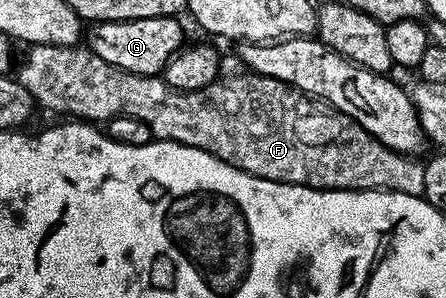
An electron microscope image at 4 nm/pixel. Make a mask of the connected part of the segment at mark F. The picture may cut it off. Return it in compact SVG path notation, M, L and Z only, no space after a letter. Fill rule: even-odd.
M33 44L26 49L27 57L23 60L23 65L19 68L17 79L21 86L25 86L25 90L29 90L29 94L34 98L36 105L40 109L48 108L51 112L64 112L64 117L74 118L79 122L106 122L124 116L125 118L137 118L141 122L145 122L145 126L149 126L152 137L157 140L168 140L169 142L177 142L185 146L193 146L197 150L205 150L209 154L213 154L217 158L221 158L221 162L229 162L229 166L233 166L242 172L253 174L257 178L265 178L273 182L281 182L282 184L296 184L297 186L309 186L310 188L350 188L352 190L382 190L384 192L400 192L401 194L409 194L410 196L423 196L425 190L425 170L423 169L424 161L416 158L414 155L406 152L394 152L381 142L377 142L377 138L373 138L373 134L369 134L369 130L365 130L357 122L353 122L353 118L349 118L344 112L338 112L330 106L315 106L312 112L307 112L313 105L312 97L294 89L290 84L281 82L277 78L269 78L268 76L258 76L256 72L244 71L244 76L227 76L215 80L209 86L205 86L201 90L193 90L192 92L182 92L173 86L169 86L163 81L162 75L142 76L141 74L133 74L129 70L121 70L117 66L113 66L109 62L105 62L105 58L97 58L97 54L93 54L91 49L86 46L53 46L52 44Z

